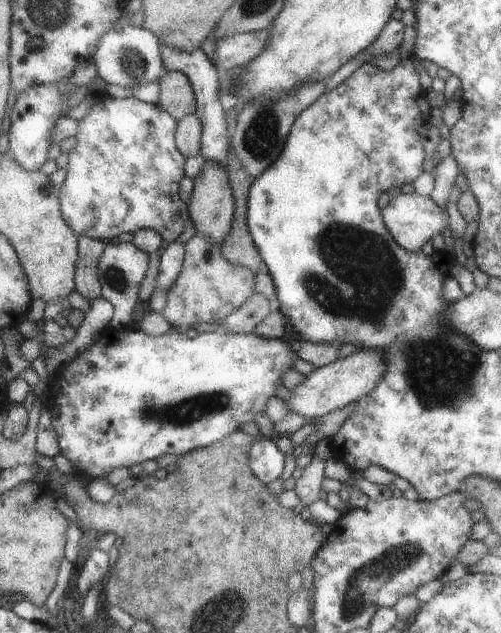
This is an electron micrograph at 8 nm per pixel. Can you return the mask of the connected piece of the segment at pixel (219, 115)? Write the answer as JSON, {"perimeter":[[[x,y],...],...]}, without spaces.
{"perimeter":[[[159,45],[159,54],[166,72],[174,70],[175,72],[183,73],[190,82],[195,97],[195,109],[192,112],[202,124],[202,131],[199,139],[199,154],[204,160],[220,164],[225,169],[227,155],[230,153],[231,149],[229,146],[231,126],[229,122],[226,121],[224,106],[219,102],[217,96],[220,79],[216,68],[211,64],[200,47],[191,52],[181,52]]]}

